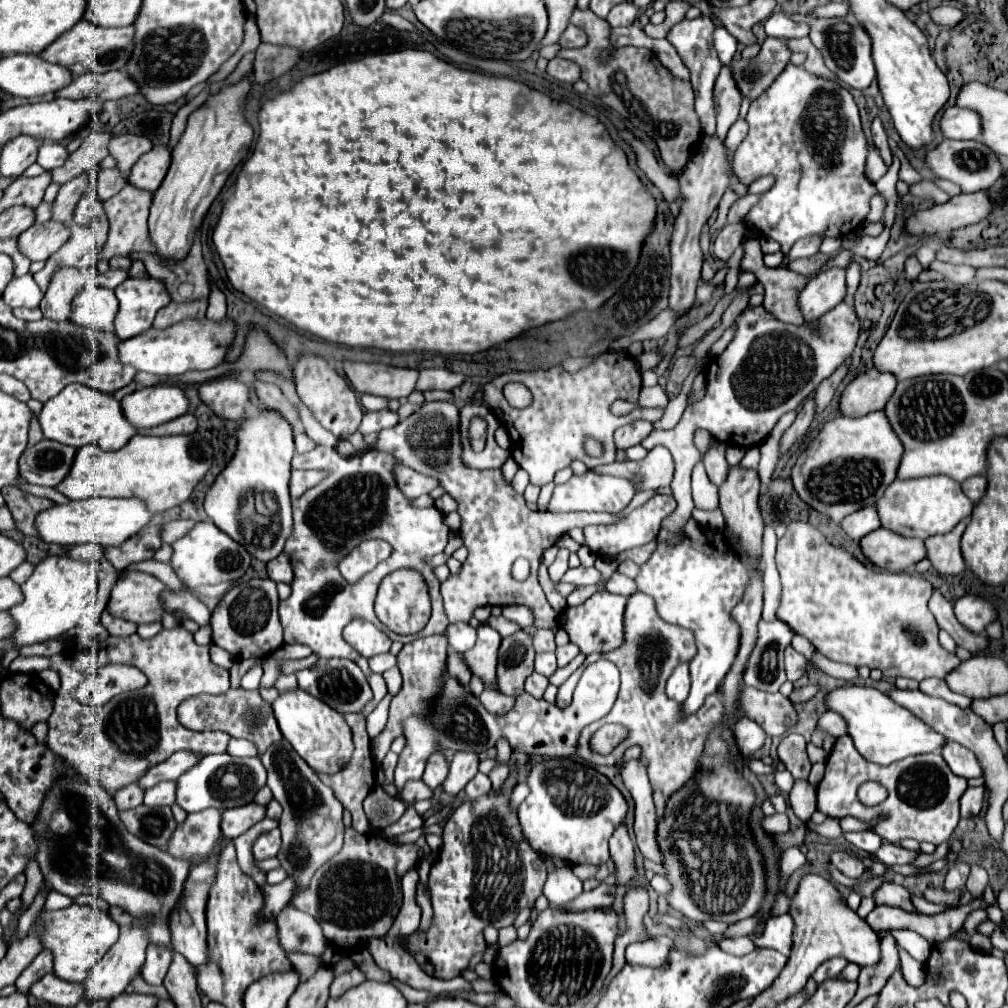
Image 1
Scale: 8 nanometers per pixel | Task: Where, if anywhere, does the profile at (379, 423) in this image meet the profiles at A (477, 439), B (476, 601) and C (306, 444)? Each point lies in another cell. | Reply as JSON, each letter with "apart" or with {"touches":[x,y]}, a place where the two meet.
{"A":"apart","B":{"touches":[387,428]},"C":"apart"}

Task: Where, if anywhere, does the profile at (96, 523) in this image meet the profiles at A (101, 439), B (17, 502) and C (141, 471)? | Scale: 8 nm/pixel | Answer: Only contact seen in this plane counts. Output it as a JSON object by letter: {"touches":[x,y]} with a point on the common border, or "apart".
{"A":"apart","B":{"touches":[36,515]},"C":{"touches":[118,497]}}

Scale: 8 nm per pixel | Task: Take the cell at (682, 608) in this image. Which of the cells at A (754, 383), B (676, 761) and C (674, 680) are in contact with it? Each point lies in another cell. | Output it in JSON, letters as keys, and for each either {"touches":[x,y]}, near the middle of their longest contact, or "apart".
{"A":{"touches":[677,528]},"B":{"touches":[671,623]},"C":{"touches":[689,685]}}

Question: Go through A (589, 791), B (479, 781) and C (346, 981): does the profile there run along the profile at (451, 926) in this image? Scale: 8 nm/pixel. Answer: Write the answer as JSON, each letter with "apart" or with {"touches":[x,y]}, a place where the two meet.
{"A":{"touches":[525,837]},"B":{"touches":[477,797]},"C":"apart"}

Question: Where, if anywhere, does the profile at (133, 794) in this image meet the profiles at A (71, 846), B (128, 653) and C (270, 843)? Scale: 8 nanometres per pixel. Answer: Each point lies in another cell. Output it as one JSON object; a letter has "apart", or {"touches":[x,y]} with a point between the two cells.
{"A":{"touches":[115,803]},"B":{"touches":[125,785]},"C":"apart"}

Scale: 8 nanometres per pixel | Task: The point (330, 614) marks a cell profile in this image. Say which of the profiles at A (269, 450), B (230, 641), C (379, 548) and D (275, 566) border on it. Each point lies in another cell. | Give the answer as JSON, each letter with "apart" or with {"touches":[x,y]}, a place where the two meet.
{"A":{"touches":[291,524]},"B":{"touches":[280,622]},"C":{"touches":[367,571]},"D":{"touches":[290,566]}}

